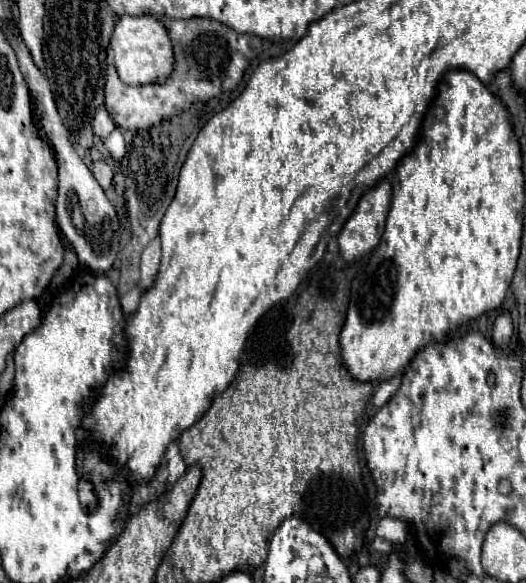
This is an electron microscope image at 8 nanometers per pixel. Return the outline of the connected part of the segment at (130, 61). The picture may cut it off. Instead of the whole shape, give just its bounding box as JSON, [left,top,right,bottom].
[110,16,174,84]

